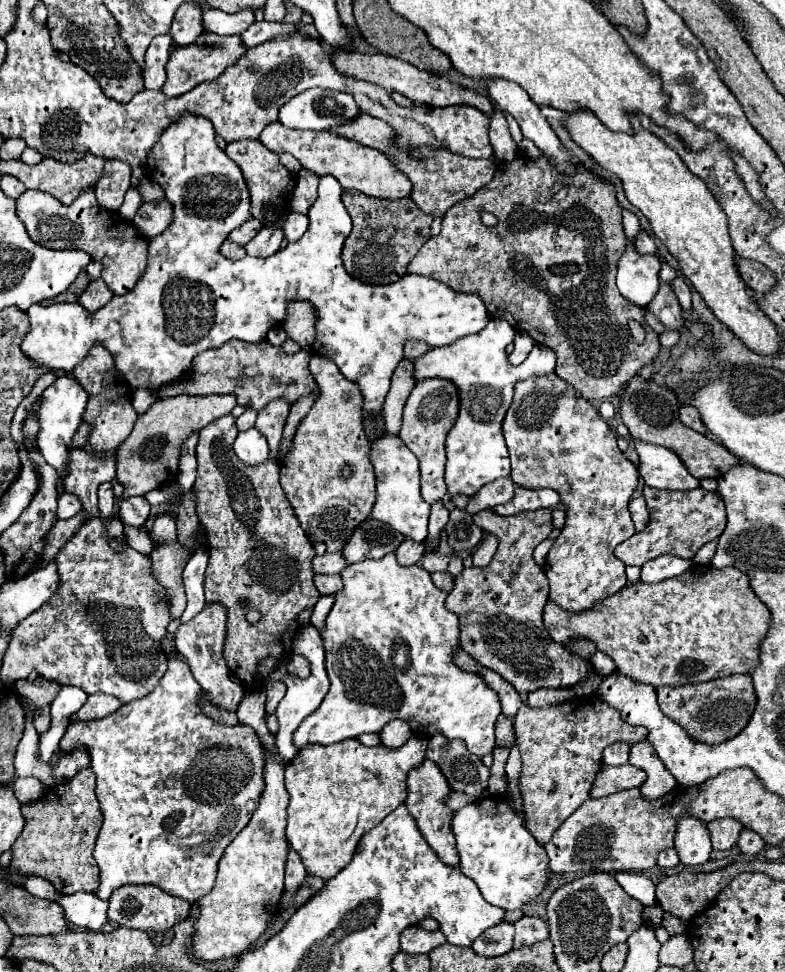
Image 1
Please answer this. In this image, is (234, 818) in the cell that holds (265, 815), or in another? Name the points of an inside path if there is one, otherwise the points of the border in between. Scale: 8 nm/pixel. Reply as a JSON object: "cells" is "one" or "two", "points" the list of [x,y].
{"cells":"two","points":[[229,845],[236,836],[242,833],[242,830],[246,828],[248,822],[252,819],[255,809],[259,805],[261,793],[264,792],[265,788]]}

